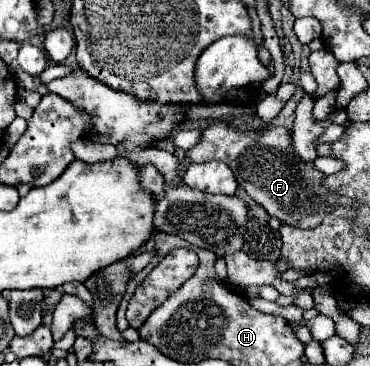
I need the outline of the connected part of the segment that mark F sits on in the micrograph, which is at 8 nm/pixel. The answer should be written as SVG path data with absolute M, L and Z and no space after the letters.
M217 121L203 131L201 143L187 151L187 157L193 163L205 163L213 159L225 161L249 197L255 199L271 217L289 227L313 229L335 207L349 205L349 197L323 187L323 173L315 169L313 161L303 161L297 157L293 151L291 133L285 127L273 127L267 131L241 131L227 121Z

